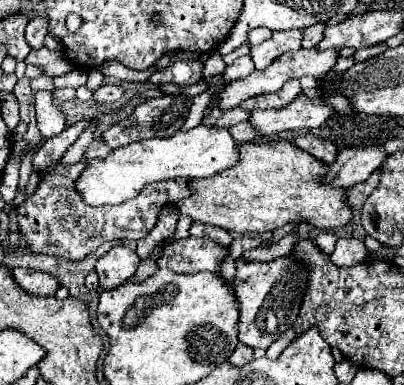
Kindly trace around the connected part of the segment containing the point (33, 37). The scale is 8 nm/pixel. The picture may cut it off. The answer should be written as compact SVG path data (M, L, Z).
M37 16L37 18L31 18L27 24L25 36L27 36L27 42L31 44L33 50L43 48L43 38L47 36L47 20L49 18L45 18L45 16Z

